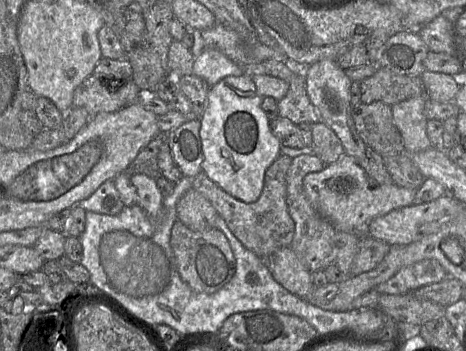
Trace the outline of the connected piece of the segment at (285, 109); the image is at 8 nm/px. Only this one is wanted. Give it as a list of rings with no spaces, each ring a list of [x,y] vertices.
[[[304,68],[297,69],[297,72],[288,83],[287,94],[278,101],[279,117],[289,119],[296,125],[319,122],[318,112],[311,103],[306,91]]]

